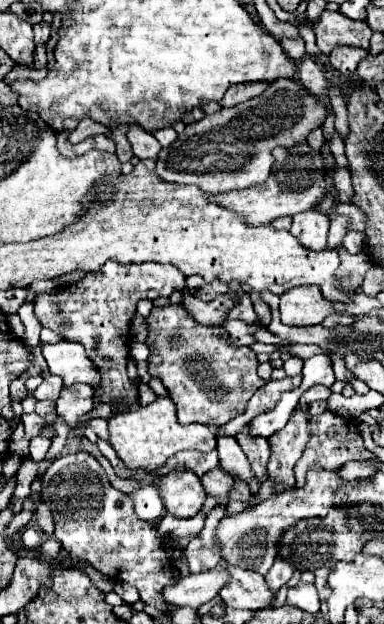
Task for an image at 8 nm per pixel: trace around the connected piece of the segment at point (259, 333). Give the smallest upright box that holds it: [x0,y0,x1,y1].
[254,328,291,346]

